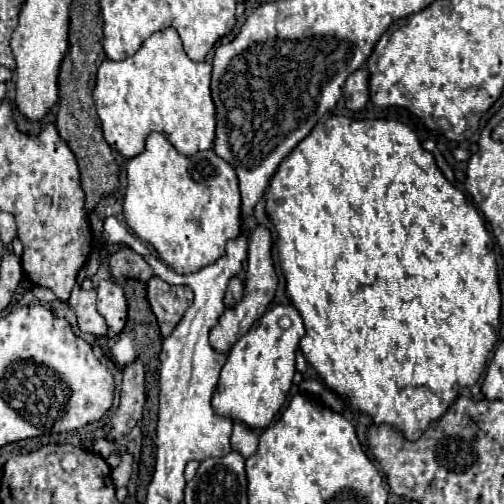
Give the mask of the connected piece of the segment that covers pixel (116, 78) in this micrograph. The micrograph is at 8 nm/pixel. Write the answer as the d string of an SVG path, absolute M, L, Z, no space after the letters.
M175 28L155 32L133 56L121 62L105 60L97 70L93 100L107 144L119 150L125 158L133 158L143 152L145 138L149 132L161 132L185 156L191 156L201 150L211 150L215 140L215 106L211 100L209 84L211 84L211 64L205 60L193 62L185 54L181 38Z

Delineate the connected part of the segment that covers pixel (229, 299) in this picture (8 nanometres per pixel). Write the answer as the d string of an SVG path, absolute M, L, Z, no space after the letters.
M233 276L225 292L225 306L235 306L241 300L241 296L243 296L243 282L237 276Z

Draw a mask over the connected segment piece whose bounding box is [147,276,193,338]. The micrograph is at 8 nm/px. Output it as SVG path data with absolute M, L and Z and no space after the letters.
M153 276L147 282L147 300L157 316L161 336L167 338L193 302L193 292L189 286L171 286L159 276Z

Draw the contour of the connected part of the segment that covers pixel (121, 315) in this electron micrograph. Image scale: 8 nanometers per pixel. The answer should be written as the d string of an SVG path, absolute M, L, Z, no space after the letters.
M101 280L97 286L97 312L105 318L107 326L119 334L127 320L127 300L123 288L113 280Z

